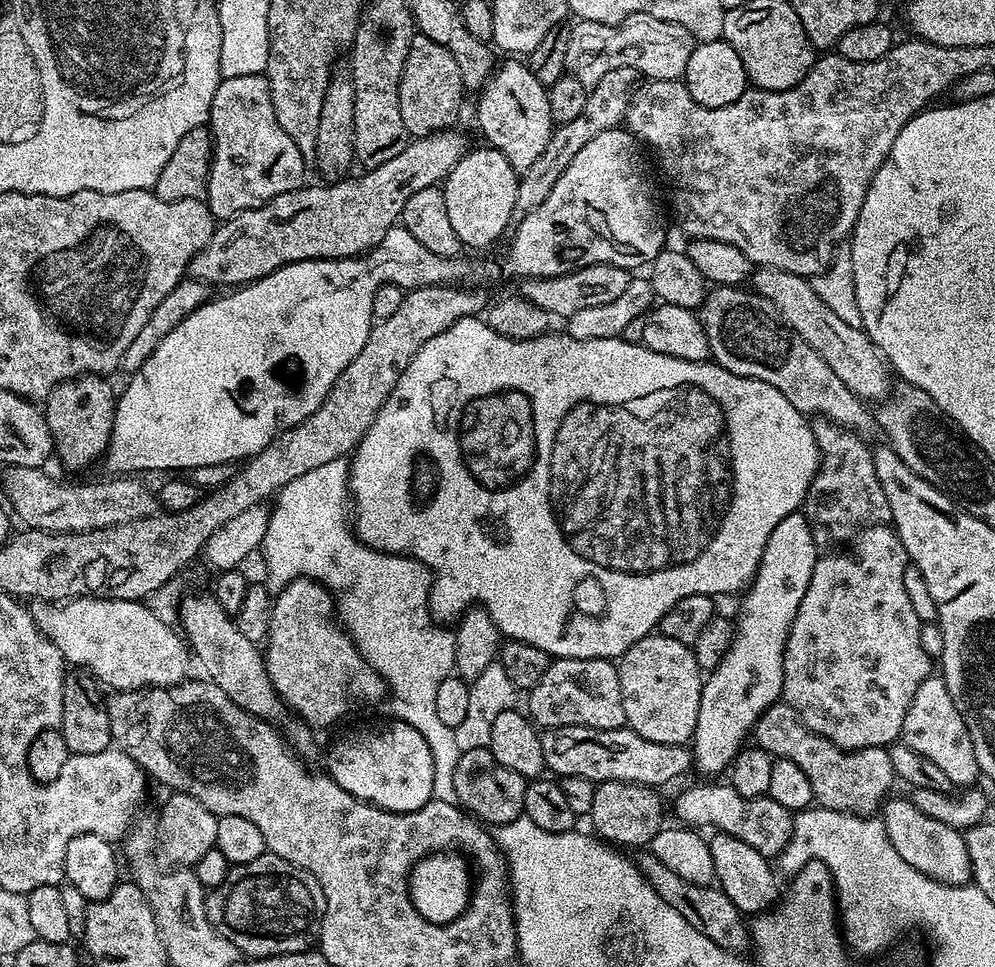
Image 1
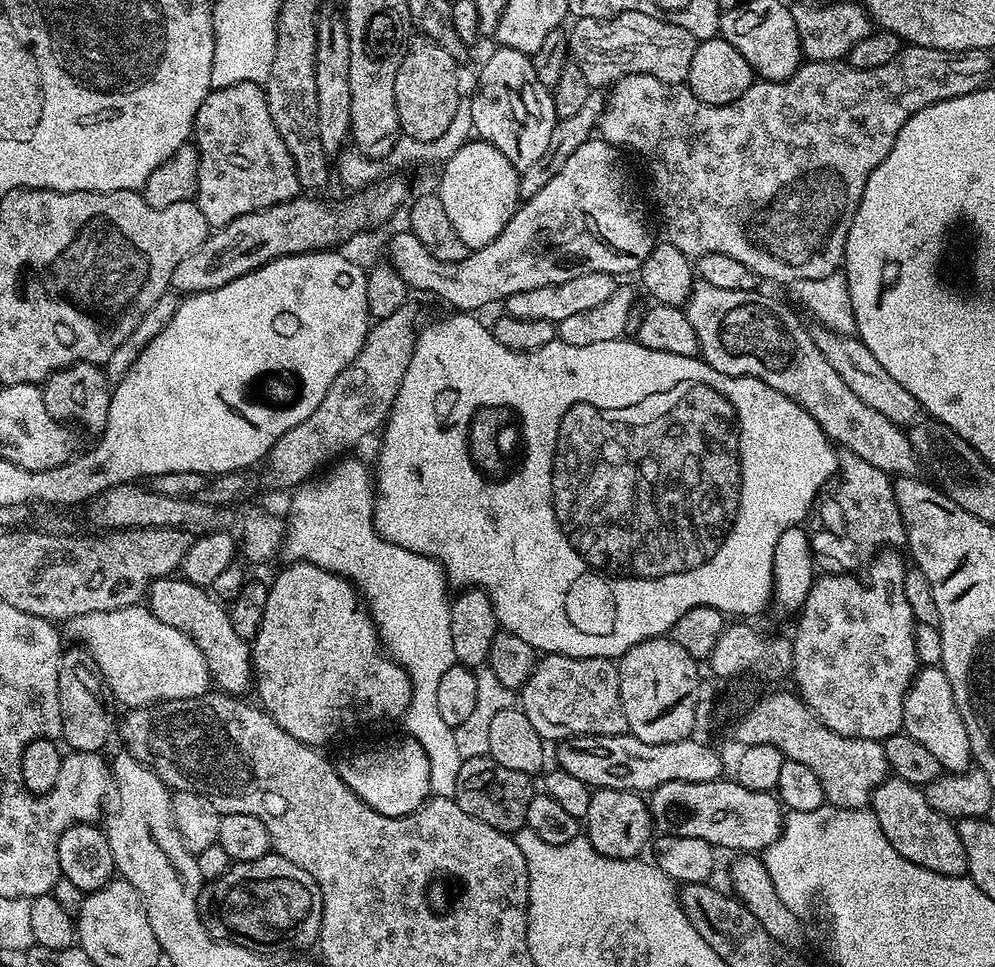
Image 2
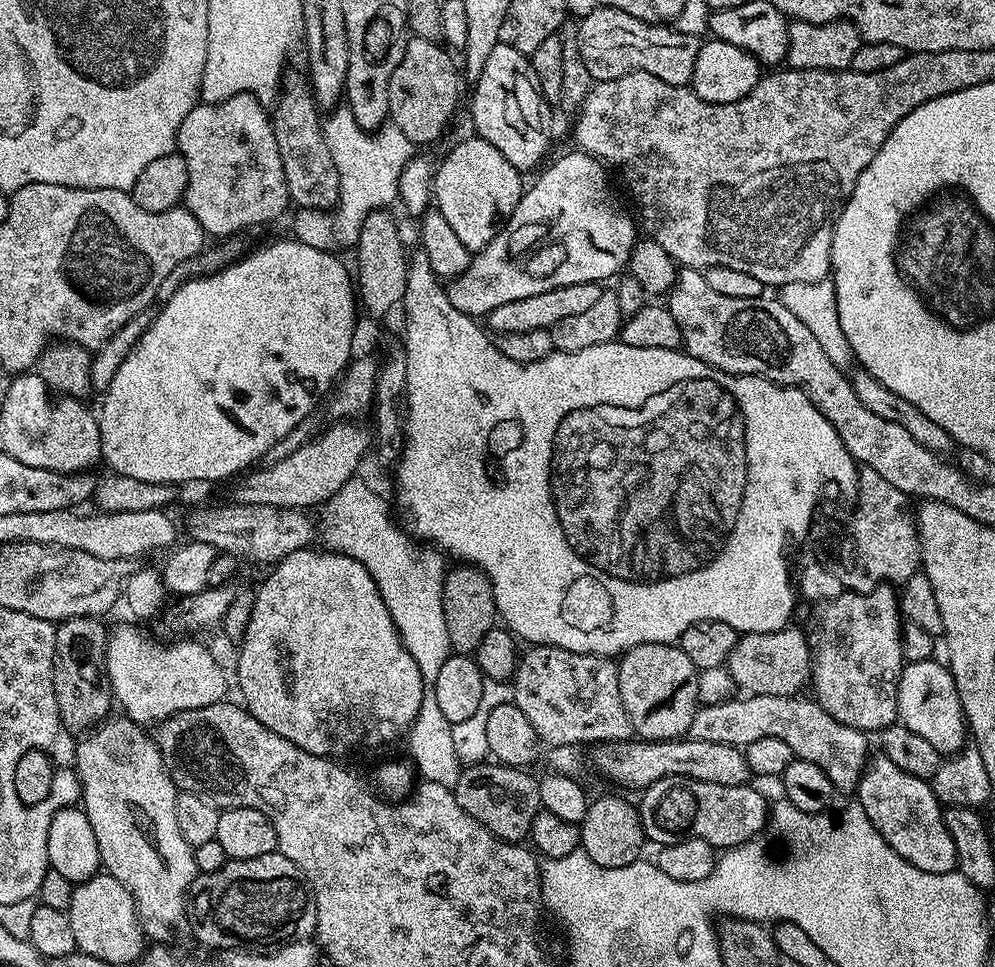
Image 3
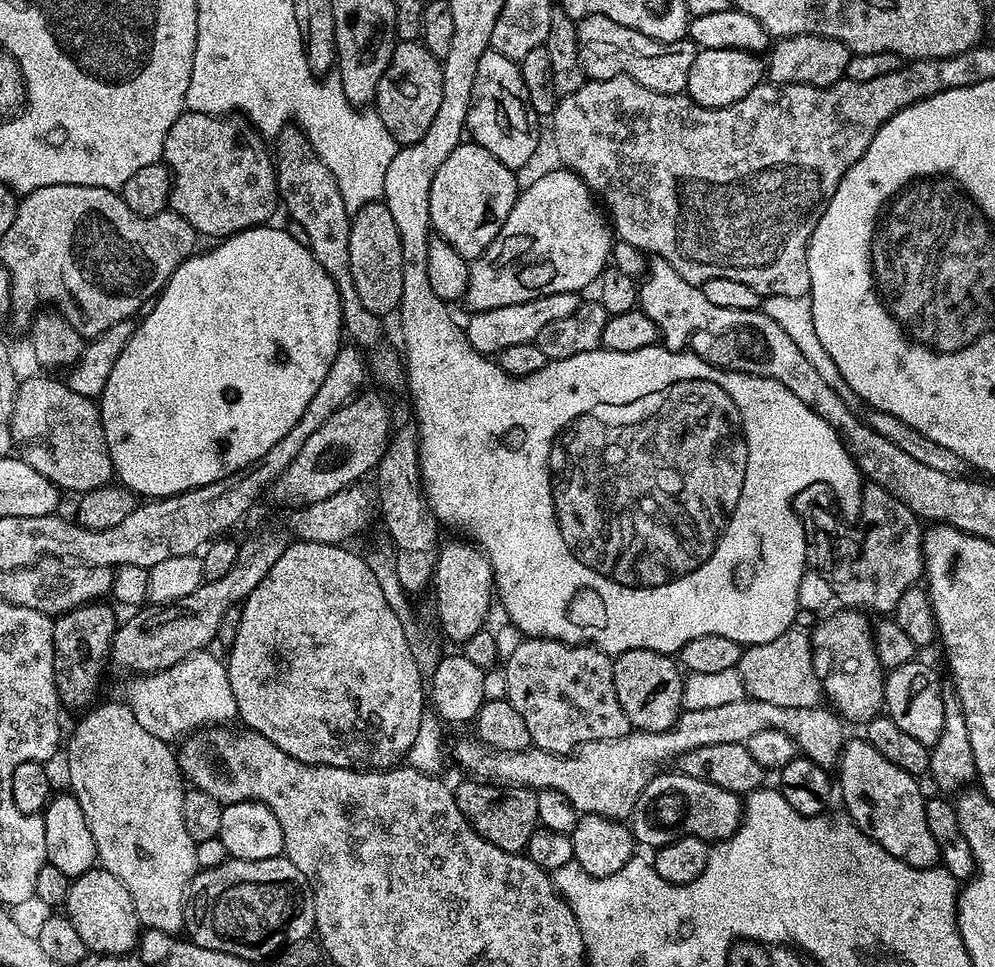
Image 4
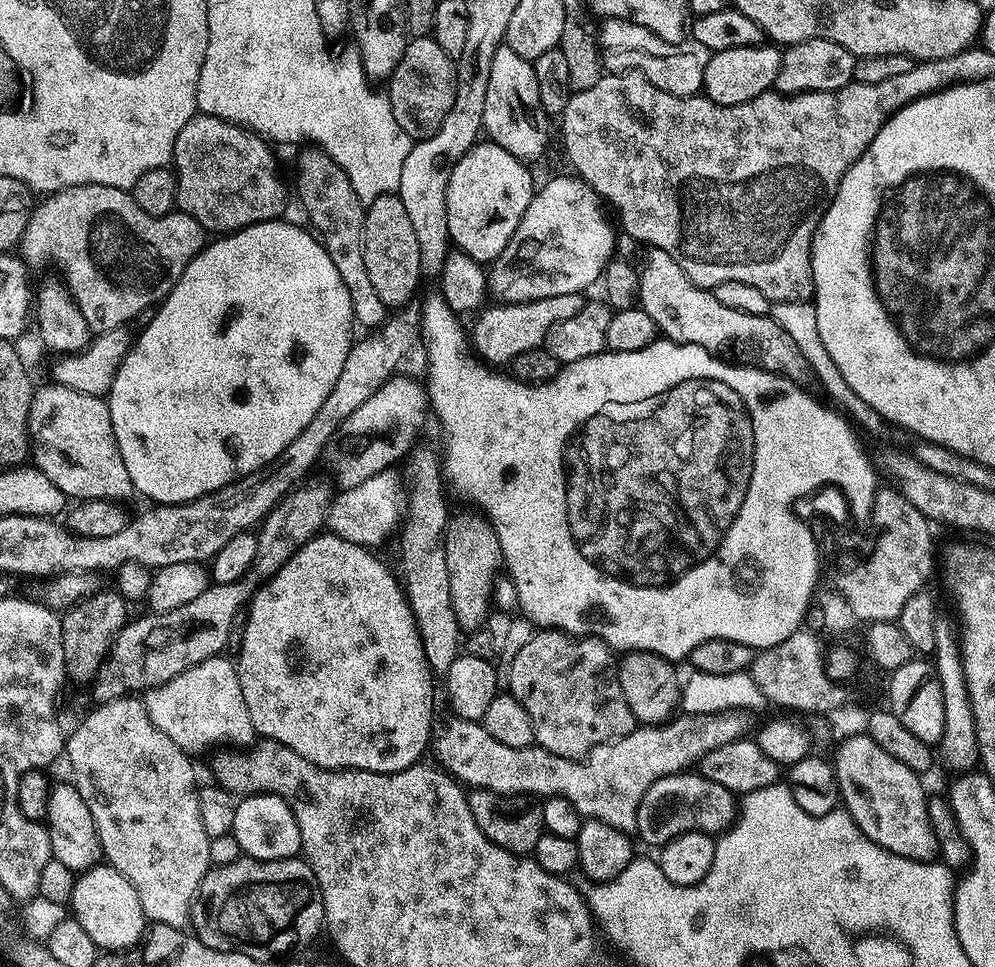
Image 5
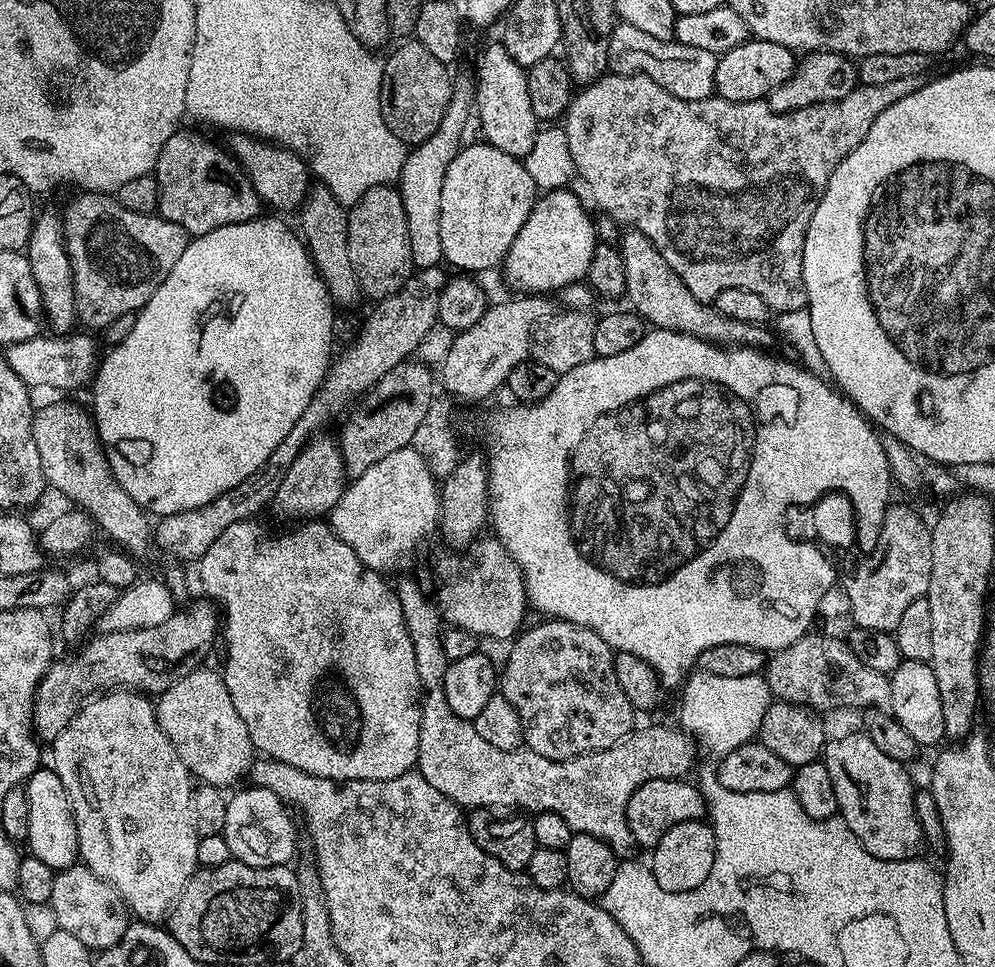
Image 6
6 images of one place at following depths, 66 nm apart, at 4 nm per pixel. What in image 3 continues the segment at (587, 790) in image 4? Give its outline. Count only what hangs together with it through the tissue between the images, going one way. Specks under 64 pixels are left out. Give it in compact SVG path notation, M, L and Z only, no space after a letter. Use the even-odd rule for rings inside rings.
M748 694L744 698L729 698L720 704L697 707L688 736L694 740L722 742L741 750L747 748L750 742L758 742L758 738L778 738L790 746L795 759L814 762L814 766L818 766L822 774L830 778L833 789L852 790L860 783L860 775L870 759L870 740L865 733L830 718L830 714L826 714L826 710L822 710L822 706L812 698L800 700L799 695L770 694Z

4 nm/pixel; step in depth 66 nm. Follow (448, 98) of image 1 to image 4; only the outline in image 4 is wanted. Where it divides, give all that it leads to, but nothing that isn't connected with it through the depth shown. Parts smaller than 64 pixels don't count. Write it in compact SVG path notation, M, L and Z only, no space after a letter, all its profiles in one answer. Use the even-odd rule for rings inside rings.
M412 40L405 44L404 41L397 43L390 66L378 82L374 110L399 145L407 146L418 142L422 134L430 130L434 116L442 106L443 86L444 65L429 48L417 41L415 44Z

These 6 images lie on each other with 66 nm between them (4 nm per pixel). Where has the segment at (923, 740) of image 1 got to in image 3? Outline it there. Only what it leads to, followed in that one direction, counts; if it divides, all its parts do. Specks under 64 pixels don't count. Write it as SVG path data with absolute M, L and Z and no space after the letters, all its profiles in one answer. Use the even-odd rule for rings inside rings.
M933 658L913 664L905 663L900 669L896 714L899 723L914 730L914 734L926 738L926 742L930 742L934 750L941 754L955 754L965 745L966 721L954 678L947 667L941 661L939 664L938 660Z

